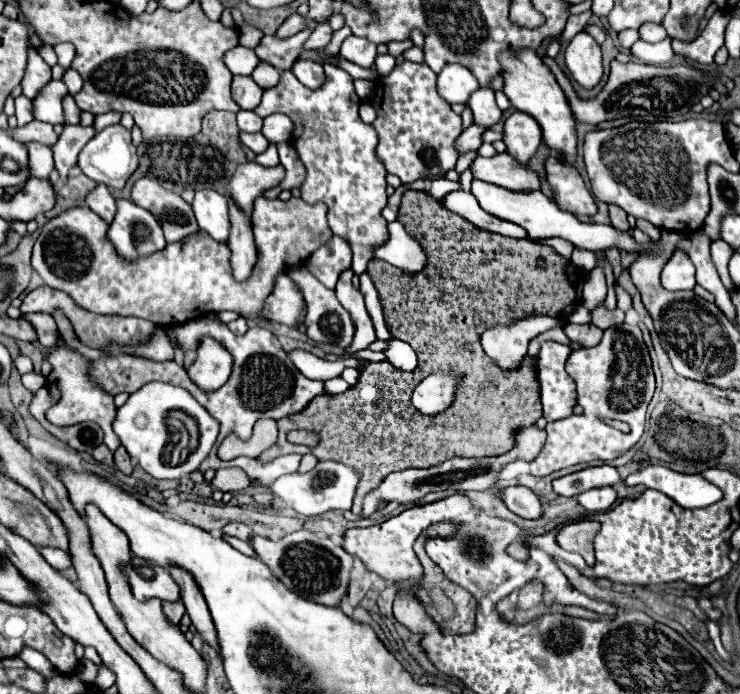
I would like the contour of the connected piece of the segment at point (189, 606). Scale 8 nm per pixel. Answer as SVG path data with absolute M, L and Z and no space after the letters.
M170 565L168 567L172 579L180 585L182 589L182 601L186 605L186 611L192 619L192 625L196 627L196 631L202 635L202 639L212 645L216 649L216 629L214 629L214 623L212 623L212 617L210 617L210 611L208 611L208 605L204 601L204 595L202 591L198 589L192 573L188 573L186 569L178 567L178 565Z

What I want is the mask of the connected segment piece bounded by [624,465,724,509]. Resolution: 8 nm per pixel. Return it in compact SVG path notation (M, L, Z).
M646 465L643 470L628 475L626 485L646 485L676 501L680 507L706 507L724 497L724 493L700 475L682 475L662 465Z

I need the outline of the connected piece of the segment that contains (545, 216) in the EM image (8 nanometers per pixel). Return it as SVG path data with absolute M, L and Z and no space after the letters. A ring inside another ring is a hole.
M474 179L472 181L472 193L474 197L480 201L480 207L496 217L504 217L506 221L518 223L520 227L524 227L528 231L528 237L532 241L538 239L548 239L548 237L562 237L566 241L570 241L576 249L584 249L584 251L608 251L608 249L618 249L618 251L626 251L626 253L654 253L658 249L658 245L654 241L646 241L646 243L636 243L636 239L620 229L614 229L612 225L600 225L600 223L584 223L580 221L576 215L562 211L552 199L548 199L544 193L508 193L508 189L500 189L498 185L492 183L484 183Z

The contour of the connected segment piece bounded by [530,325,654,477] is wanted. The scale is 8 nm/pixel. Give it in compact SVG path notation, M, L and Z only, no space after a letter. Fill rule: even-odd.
M618 325L618 329L606 329L596 347L572 351L566 371L576 383L578 405L584 407L584 415L570 415L546 425L548 439L530 463L530 473L536 477L550 475L576 463L612 461L620 455L620 451L634 447L644 433L646 407L654 395L654 373L638 325ZM602 419L630 423L630 433L622 433L606 425Z

